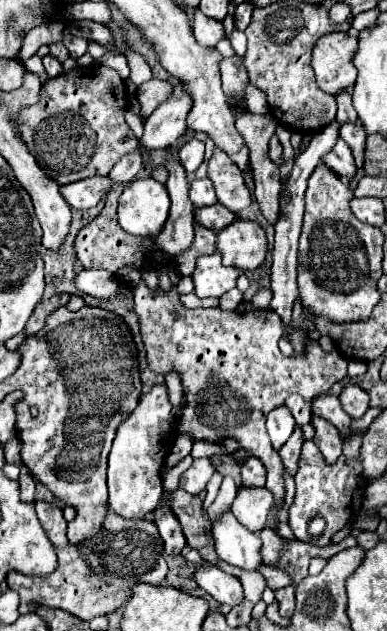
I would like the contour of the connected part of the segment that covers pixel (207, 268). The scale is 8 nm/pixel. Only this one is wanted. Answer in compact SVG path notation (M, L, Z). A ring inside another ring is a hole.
M218 252L210 256L200 256L196 262L196 270L192 274L194 292L200 298L206 298L206 296L220 298L224 292L236 286L238 276L240 276L240 270L224 266Z

